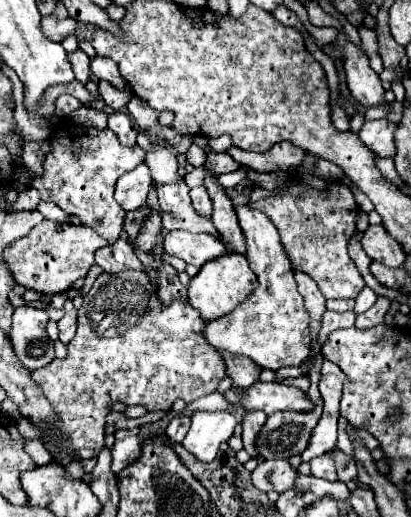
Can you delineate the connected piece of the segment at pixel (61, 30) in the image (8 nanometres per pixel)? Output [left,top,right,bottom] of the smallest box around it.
[43,16,79,42]

